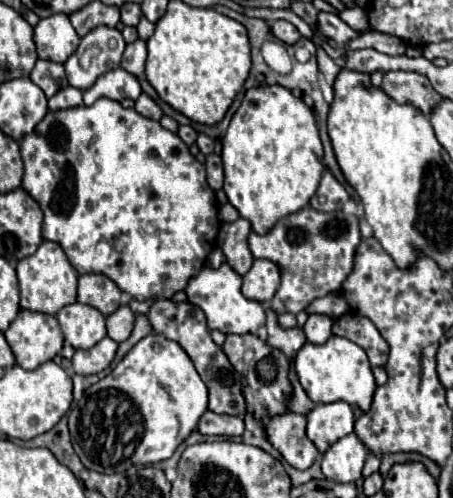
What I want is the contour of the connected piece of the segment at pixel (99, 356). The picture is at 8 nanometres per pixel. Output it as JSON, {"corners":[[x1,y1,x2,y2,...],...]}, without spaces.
{"corners":[[105,336,93,348,75,352,75,356,73,356,73,370,77,374,83,374,83,376,99,374,99,372,103,372,111,364,111,360,115,358,115,352,117,352,117,342,113,342,111,338]]}

